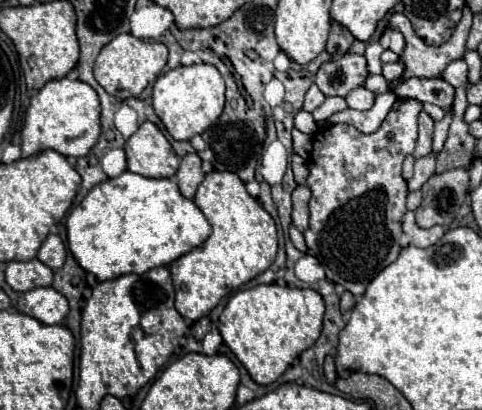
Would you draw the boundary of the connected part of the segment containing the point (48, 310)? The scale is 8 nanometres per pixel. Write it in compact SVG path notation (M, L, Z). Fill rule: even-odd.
M38 287L20 295L16 309L38 317L44 325L60 325L68 313L68 301L52 287Z

